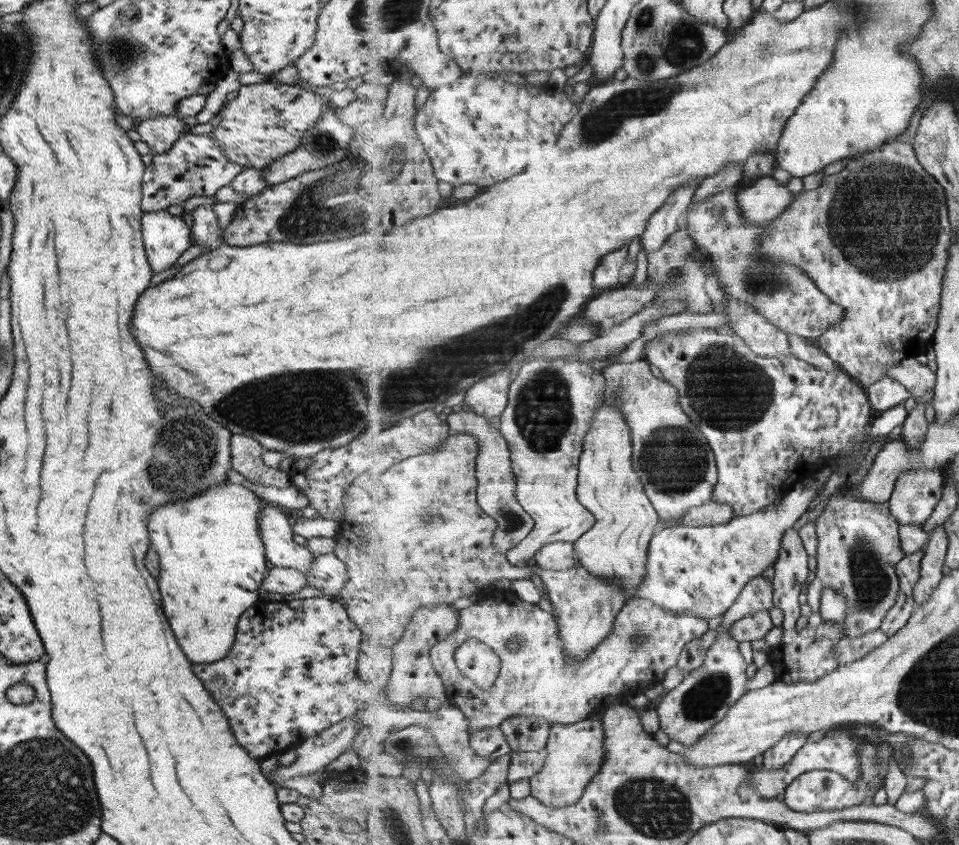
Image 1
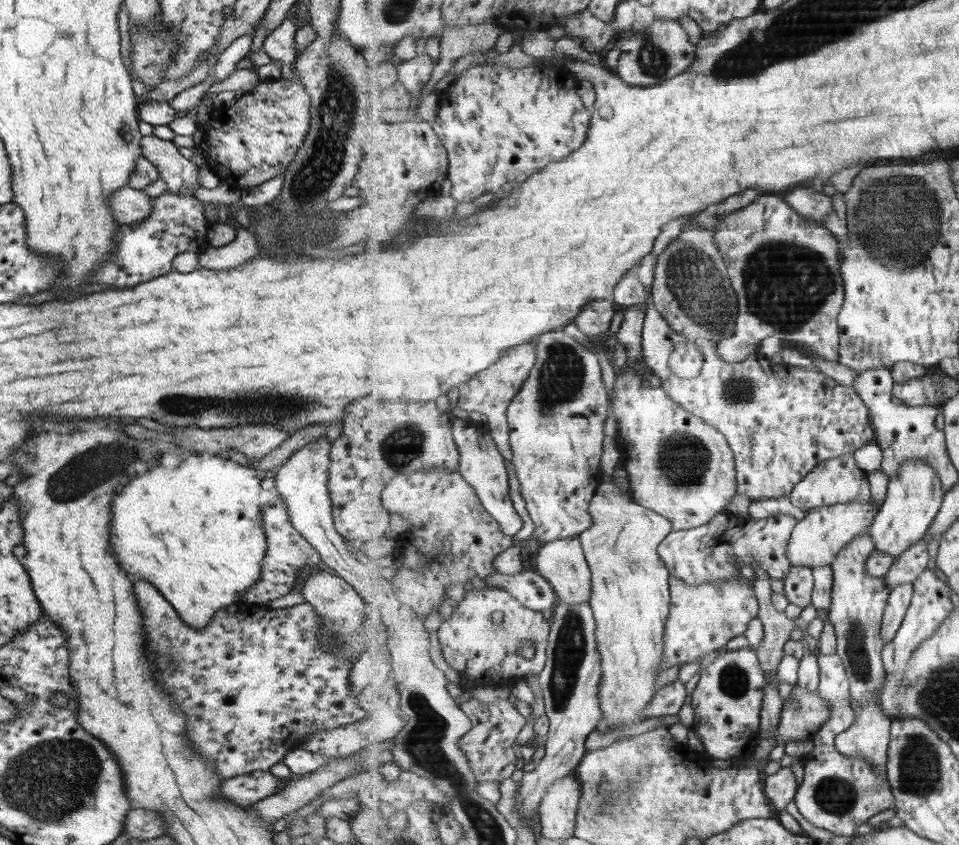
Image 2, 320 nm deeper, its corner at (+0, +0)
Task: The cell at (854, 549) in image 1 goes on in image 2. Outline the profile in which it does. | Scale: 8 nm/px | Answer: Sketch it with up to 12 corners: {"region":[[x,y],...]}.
{"region":[[857,535],[833,562],[835,628],[856,721],[837,750],[888,776],[882,622],[891,594]]}

